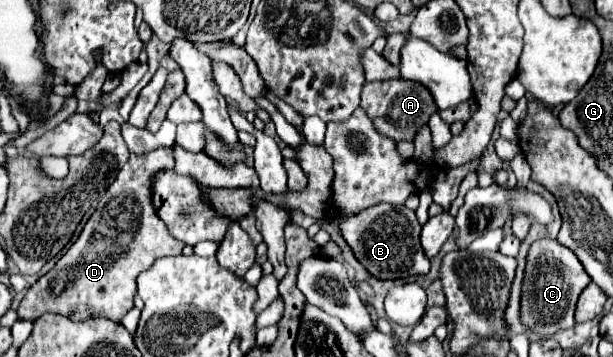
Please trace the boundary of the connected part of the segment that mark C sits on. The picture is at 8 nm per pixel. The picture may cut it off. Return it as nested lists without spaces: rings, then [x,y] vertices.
[[[540,239],[532,243],[522,285],[522,323],[540,337],[552,337],[558,329],[572,327],[576,323],[576,301],[590,281],[592,279],[584,271],[576,253],[556,239]]]

